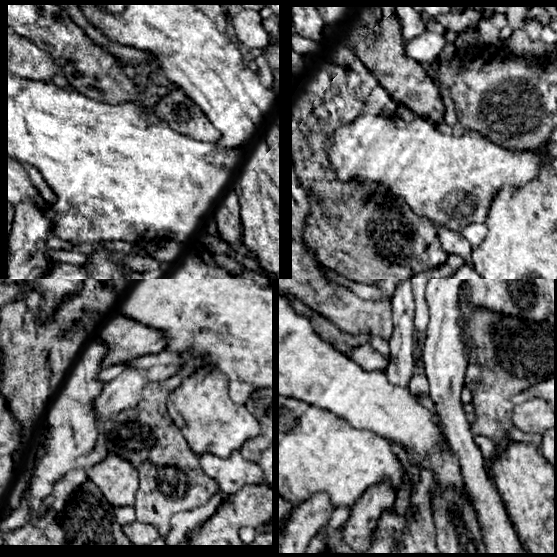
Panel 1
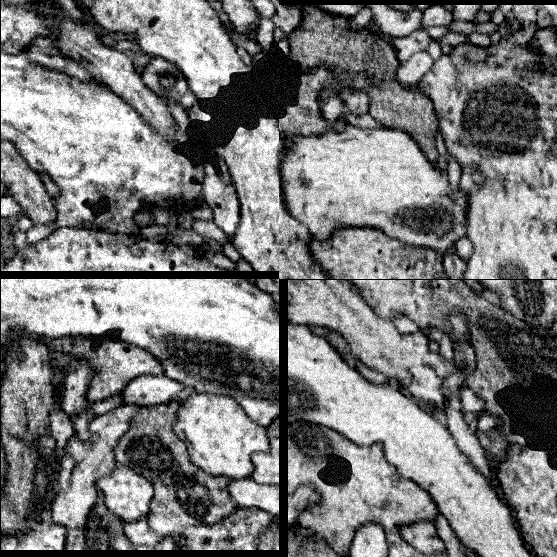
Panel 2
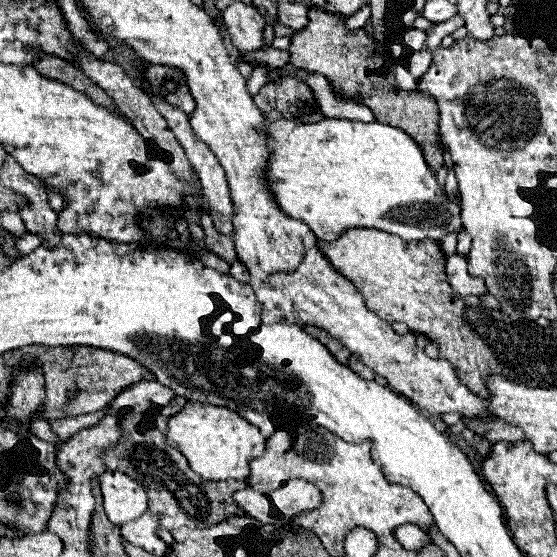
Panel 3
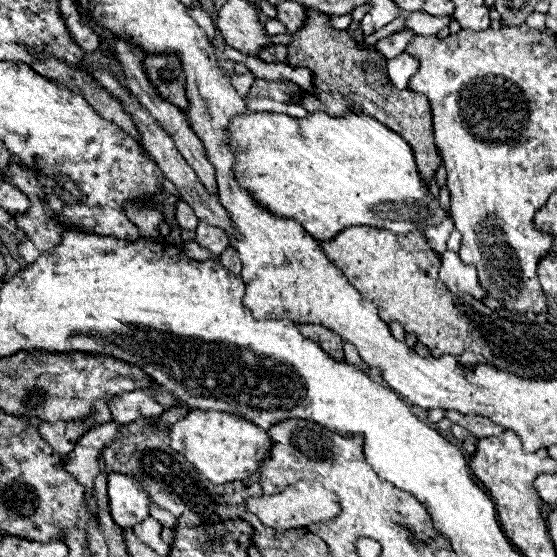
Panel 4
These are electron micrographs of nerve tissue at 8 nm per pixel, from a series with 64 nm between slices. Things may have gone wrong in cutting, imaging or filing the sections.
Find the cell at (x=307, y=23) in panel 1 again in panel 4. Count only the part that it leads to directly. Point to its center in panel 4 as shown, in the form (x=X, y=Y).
(x=290, y=14)

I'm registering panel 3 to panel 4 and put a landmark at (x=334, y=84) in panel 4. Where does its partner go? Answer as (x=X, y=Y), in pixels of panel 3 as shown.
(x=341, y=88)

